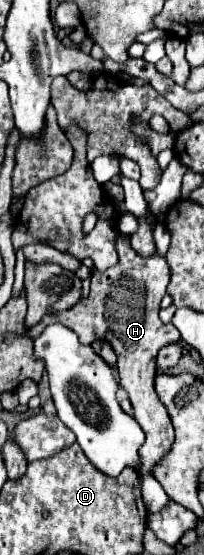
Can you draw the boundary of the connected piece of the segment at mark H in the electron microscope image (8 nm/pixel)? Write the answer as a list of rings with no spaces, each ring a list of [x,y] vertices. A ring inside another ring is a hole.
[[[120,234],[114,244],[120,260],[106,272],[92,272],[88,298],[80,300],[70,310],[46,314],[36,326],[30,328],[30,336],[34,338],[42,334],[48,324],[60,322],[72,328],[82,344],[106,340],[112,346],[118,356],[118,384],[128,392],[128,398],[134,408],[134,418],[146,434],[146,442],[140,448],[140,456],[142,472],[150,474],[150,464],[154,464],[154,460],[158,460],[162,452],[168,452],[170,444],[174,442],[174,428],[170,424],[170,416],[166,416],[166,408],[154,392],[156,354],[160,352],[160,348],[176,344],[180,340],[178,330],[172,324],[164,324],[158,316],[160,300],[166,294],[166,286],[170,282],[170,268],[166,264],[166,258],[158,256],[156,252],[150,258],[144,258],[136,250],[132,250],[126,234]]]

